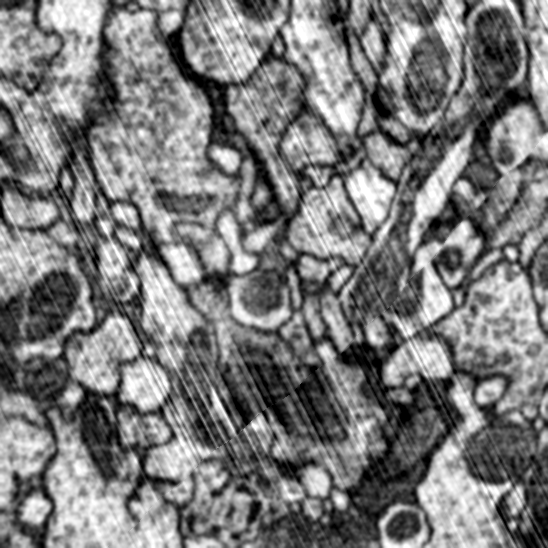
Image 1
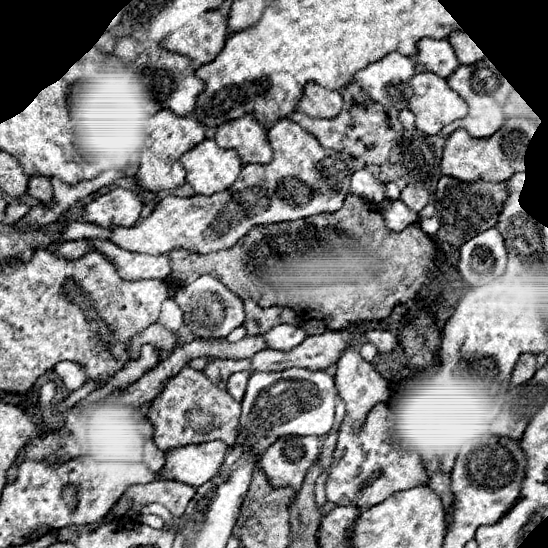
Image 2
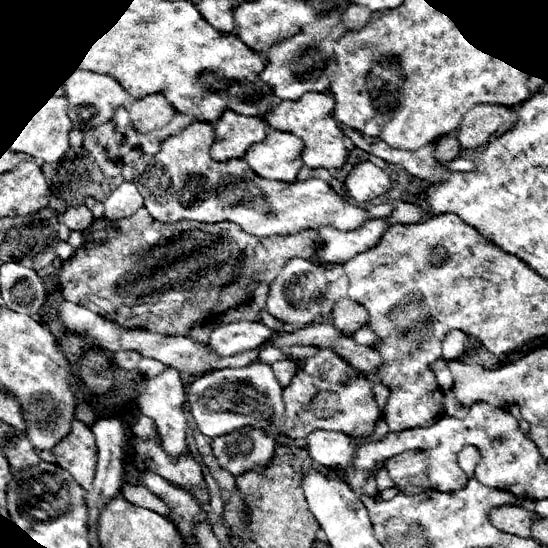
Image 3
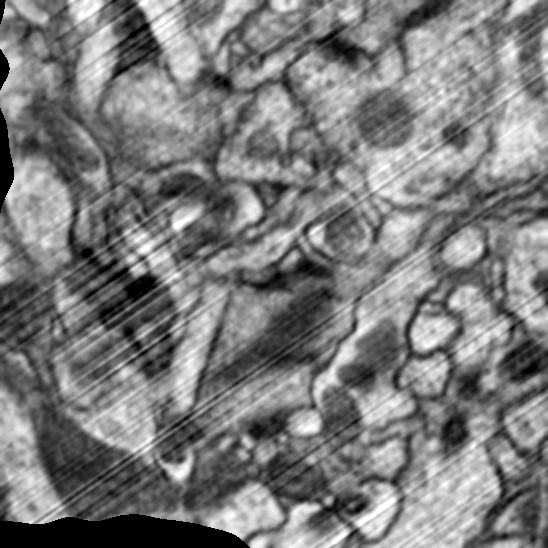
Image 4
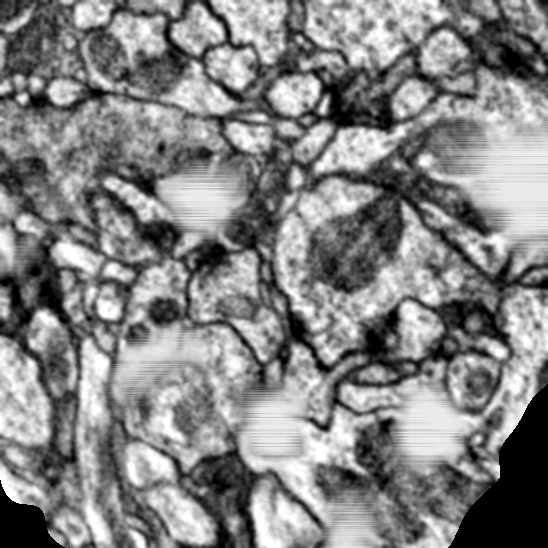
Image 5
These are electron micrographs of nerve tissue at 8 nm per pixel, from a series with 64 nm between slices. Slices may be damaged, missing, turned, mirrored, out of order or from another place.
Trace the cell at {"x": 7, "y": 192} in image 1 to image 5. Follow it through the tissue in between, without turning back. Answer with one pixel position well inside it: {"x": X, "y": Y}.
{"x": 444, "y": 50}

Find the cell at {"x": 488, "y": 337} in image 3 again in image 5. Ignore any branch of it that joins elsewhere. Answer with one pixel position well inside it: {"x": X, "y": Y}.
{"x": 346, "y": 254}

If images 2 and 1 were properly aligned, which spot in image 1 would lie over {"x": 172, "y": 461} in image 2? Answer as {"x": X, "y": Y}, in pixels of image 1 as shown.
{"x": 361, "y": 182}

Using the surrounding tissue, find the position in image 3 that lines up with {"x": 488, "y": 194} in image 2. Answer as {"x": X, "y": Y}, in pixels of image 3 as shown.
{"x": 7, "y": 227}

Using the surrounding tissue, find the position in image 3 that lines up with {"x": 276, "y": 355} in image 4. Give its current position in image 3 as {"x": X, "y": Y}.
{"x": 160, "y": 265}

